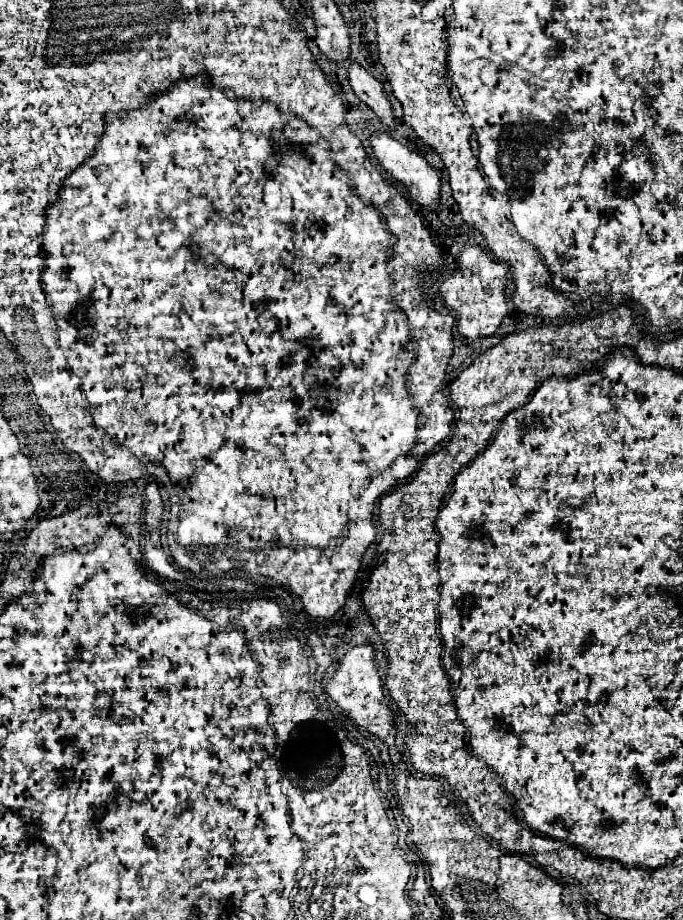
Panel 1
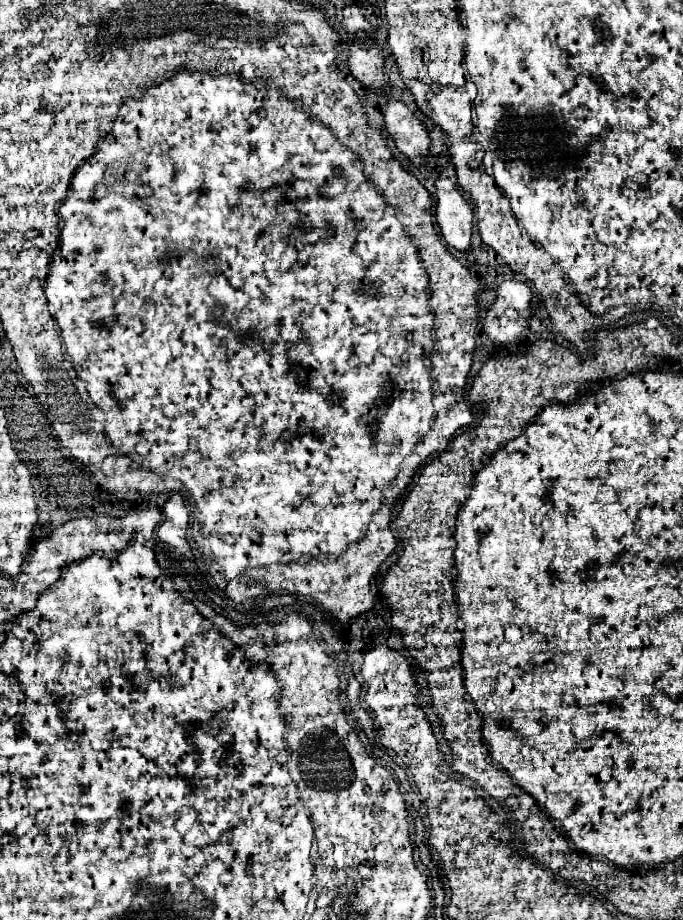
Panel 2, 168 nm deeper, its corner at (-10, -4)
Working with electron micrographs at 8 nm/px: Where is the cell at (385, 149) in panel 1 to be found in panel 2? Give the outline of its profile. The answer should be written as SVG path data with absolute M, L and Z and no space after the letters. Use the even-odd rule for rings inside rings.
M437 172L435 176L435 196L435 216L443 238L457 250L469 250L473 210L443 172Z

